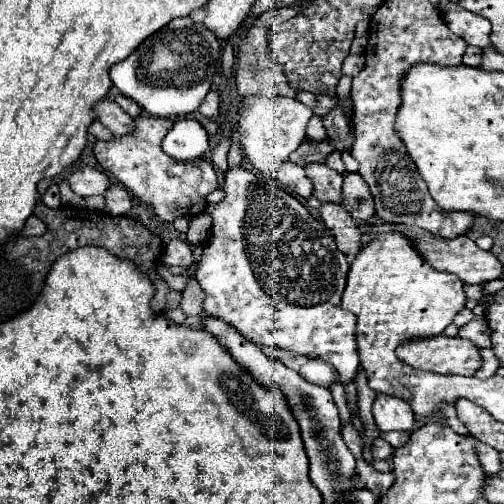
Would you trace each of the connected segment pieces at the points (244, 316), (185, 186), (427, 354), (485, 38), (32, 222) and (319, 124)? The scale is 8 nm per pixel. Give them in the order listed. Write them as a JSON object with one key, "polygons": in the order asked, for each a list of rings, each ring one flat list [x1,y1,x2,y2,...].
{"polygons":[[[228,167,222,189,224,199,206,209,212,217,212,237,204,247,194,275,206,293,204,313,236,327,256,345,282,347,334,365,346,385,356,375,360,363,356,349,356,315,340,307,348,273,346,255,338,251,328,227,298,199,258,179,254,173,242,167]],[[140,115,136,119,136,133,118,137,114,141,96,141,94,155,100,167,112,173,126,189,130,189,140,201,154,207,162,221,172,223,176,217,196,217,206,209,206,197,218,187,218,177,210,161,176,161,168,157,160,143,166,131,174,125,172,119,160,119]],[[430,337,400,345,396,355,410,367,440,375,476,375,482,365,480,349,460,337]],[[448,3,442,9,442,17,448,29,460,35,468,45,474,45,480,49,488,49,492,45,490,43,490,23,484,17,474,15,456,3]],[[31,216,23,229,17,234,17,236,40,236,43,235,46,231,46,225,44,228,44,223,35,216]],[[313,115,306,127,306,136,315,141,322,141,328,136,322,118]]]}

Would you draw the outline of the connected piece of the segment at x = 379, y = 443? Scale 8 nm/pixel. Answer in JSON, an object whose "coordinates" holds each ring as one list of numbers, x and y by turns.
{"coordinates":[[380,437,380,439,374,441,372,455,374,455,376,459,388,459,388,455,392,455,392,445,388,445,388,443,382,441,382,437]]}

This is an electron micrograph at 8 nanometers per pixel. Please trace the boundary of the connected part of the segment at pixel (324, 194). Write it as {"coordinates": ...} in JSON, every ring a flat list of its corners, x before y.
{"coordinates":[[308,165,308,177,314,183,314,197,320,203,342,203,342,175,328,165]]}

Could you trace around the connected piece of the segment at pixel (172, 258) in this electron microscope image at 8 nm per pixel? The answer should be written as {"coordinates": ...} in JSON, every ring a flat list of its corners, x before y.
{"coordinates":[[172,239,164,253,162,253,162,263,166,263,168,267,170,265,180,265,180,267,190,267,194,261,192,261,192,251,190,251,190,245,182,239]]}

